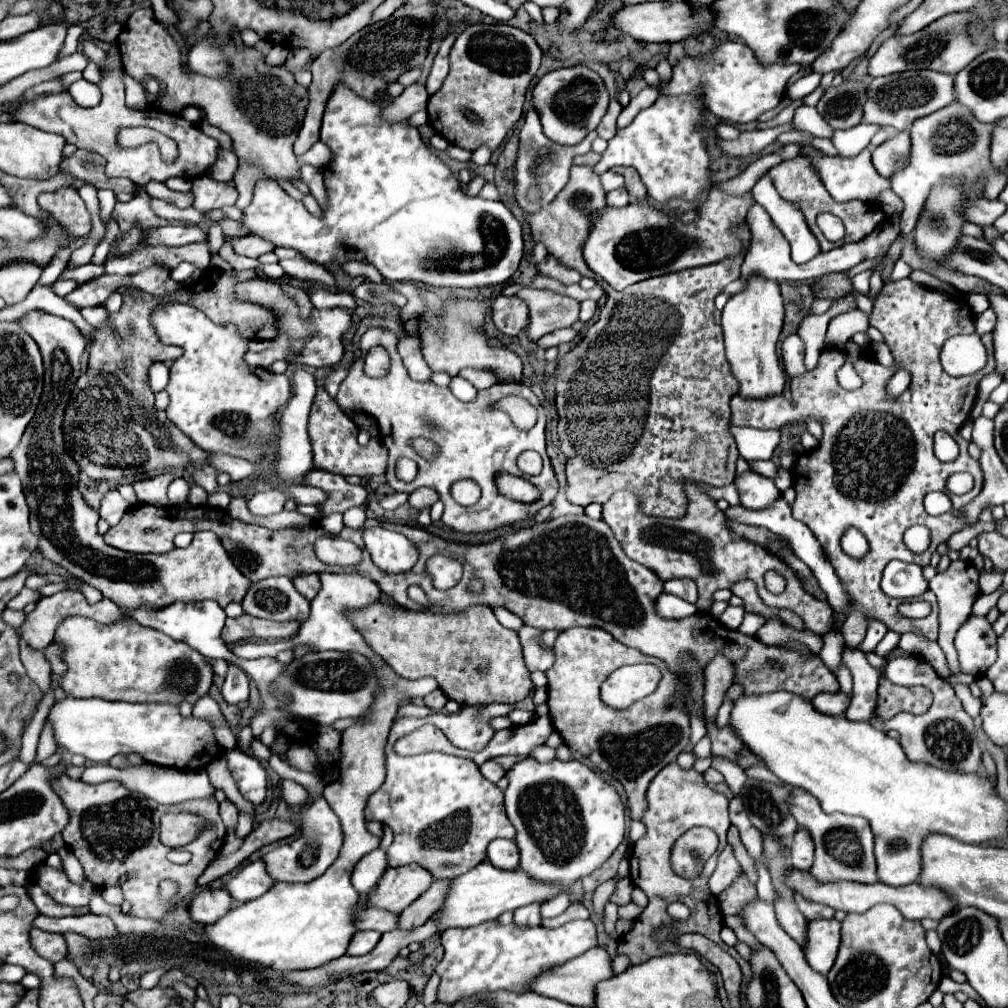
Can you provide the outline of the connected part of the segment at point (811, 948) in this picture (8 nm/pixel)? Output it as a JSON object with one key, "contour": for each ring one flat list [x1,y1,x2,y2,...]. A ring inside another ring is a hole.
{"contour":[[835,918,809,920,809,928,807,928,809,940,803,952,813,970,827,974,829,968,833,966,839,948,839,930,841,930,841,922,837,922]]}

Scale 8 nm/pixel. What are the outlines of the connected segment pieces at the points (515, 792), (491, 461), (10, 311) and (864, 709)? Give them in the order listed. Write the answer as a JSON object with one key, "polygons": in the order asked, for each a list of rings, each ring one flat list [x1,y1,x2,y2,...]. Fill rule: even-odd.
{"polygons":[[[525,758,513,764,505,776,509,778,509,786,505,790,505,808,511,824,517,830,515,842,521,852,521,870,525,870,529,876,555,882,567,890,575,880,597,870,621,844,625,836,625,806,617,790,583,762,561,762,555,758,547,764,541,764,535,758]],[[369,328,361,336,361,351,369,351,373,346,387,348,389,356,391,356,391,370,385,378,369,378,363,372,363,358,359,358,353,362,349,376,343,380,343,384,337,392,337,404,341,408,345,408,349,412,363,410,375,418,379,428,391,428,391,436,383,438,383,444,389,450,389,466,387,466,389,486,395,492,407,492,407,494,419,486,435,488,445,504,443,524,457,532,467,532,467,534,469,532,487,532,487,530,495,530,499,526,507,526,507,524,515,524,515,522,533,518,543,506,551,504,557,494,557,480,555,480,549,456,545,452,545,410,539,404,533,390,521,382,513,382,513,384,499,382,487,390,481,390,473,402,461,402,451,394,449,388,439,388,433,382,413,382,407,376,407,370,397,352,397,340,399,340,397,332,393,332,389,328],[509,394,529,400,539,410,539,420,531,430,525,432,525,430,515,428,511,418,501,410,487,410,487,406,491,402,497,402,499,398,509,396],[425,420,431,420,437,426,427,426],[413,438,433,440,439,446,439,454,431,460,419,456,413,450,413,446,409,446,409,442],[525,450,535,450,543,456,543,472,539,476,527,478,531,484,535,484,541,490,539,500,535,500,533,504,509,500,509,498,501,496,495,488,497,472,509,472,509,474,523,478,523,472,515,466,515,462,517,462,517,456],[403,456,417,462,419,472,413,482,403,482,403,480,395,478,395,462],[457,480,475,480,481,486,483,494,481,494,479,504,461,506,453,500,451,484],[497,518,505,518,505,520,497,522]],[[37,284,37,286,33,288,31,296,29,296,25,302,7,308,7,320,17,320,25,310,37,308,37,310,45,310,47,313,71,320,81,332,86,334,90,339,93,338,95,328,85,321,80,310,73,304,57,296,53,292,52,286,53,284,47,284,47,286,39,286,39,284]],[[843,646,841,656,843,664,849,668,853,676,853,698,845,716,853,722,869,720,875,714,877,682,883,672,877,672,877,668,869,666,865,660,865,652,861,652,859,648]]]}

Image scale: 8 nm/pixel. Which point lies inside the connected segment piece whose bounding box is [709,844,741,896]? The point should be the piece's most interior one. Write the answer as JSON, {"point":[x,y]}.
{"point":[728,869]}

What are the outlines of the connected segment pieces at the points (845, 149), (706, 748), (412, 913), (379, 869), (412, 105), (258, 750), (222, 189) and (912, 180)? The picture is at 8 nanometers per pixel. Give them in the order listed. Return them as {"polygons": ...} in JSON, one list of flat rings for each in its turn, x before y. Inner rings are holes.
{"polygons":[[[863,122,859,126,855,126,855,128,849,128,849,130,835,130,831,142,833,142,833,146,837,148,837,152,843,158,853,158,863,148,869,146,875,130,877,130,877,126]],[[709,736,701,738,701,742,695,744,693,756,695,756,695,758,709,758,709,756,711,756,711,742,709,742]],[[435,880,427,892,423,892,413,904,409,904,401,912,399,928,411,930,411,928,417,928,419,924,425,924,443,904,443,900,449,892,449,886,451,886,451,880]],[[381,848,363,856,361,862,355,866,353,876,351,876,351,882,353,882,355,890,361,896,367,896,369,892,373,892,387,868,389,868,387,856,385,856,385,850,381,850]],[[421,82,411,84,409,88,405,88,405,92,393,100,393,104,387,104,381,112,381,118,385,122,401,122,407,120,409,116,413,116,419,110,427,108,427,100,429,94,425,90,425,86]],[[254,738,250,744,252,754,257,757,259,760,269,760,271,756,271,751,269,748,263,745,261,741]],[[209,176,195,178,191,192,195,194,193,208,199,212,209,212,223,206,233,206,237,202,237,190,229,188,225,182,217,182]],[[953,104,919,118,913,122,911,128,911,160,909,166,895,176,891,176,893,192,905,202,905,210,901,214,901,236,911,234,921,208,931,192,931,186,937,178,963,178,963,180,987,180,985,192,981,198,995,200,1007,184,1007,170,993,172,993,164,989,164,989,140,993,134,993,124,979,122,963,104]]]}

